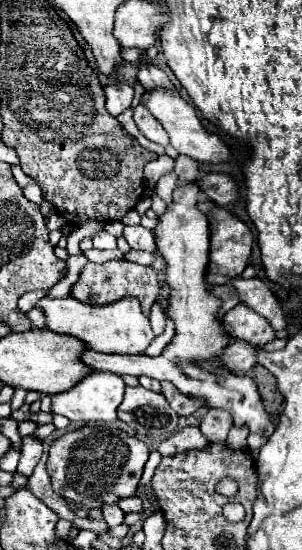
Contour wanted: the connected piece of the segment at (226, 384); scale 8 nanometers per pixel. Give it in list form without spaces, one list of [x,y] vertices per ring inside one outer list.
[[[190,181],[186,185],[178,185],[174,189],[172,195],[172,203],[166,207],[166,213],[158,217],[158,223],[154,227],[154,239],[156,239],[156,253],[164,259],[166,267],[166,281],[170,287],[170,295],[168,295],[168,307],[166,307],[166,315],[168,319],[174,323],[174,337],[172,341],[164,347],[164,351],[158,357],[148,357],[148,355],[106,355],[106,353],[98,353],[98,351],[88,351],[84,353],[84,363],[94,367],[96,371],[110,371],[110,373],[118,373],[118,375],[146,375],[152,379],[162,379],[162,381],[170,381],[174,383],[174,387],[188,395],[188,397],[196,397],[196,399],[204,399],[204,407],[208,409],[222,409],[222,411],[230,411],[232,415],[232,425],[246,425],[250,429],[248,433],[248,447],[262,447],[268,437],[274,433],[272,427],[272,419],[268,417],[258,385],[252,377],[248,375],[236,375],[234,371],[230,371],[228,367],[218,367],[214,371],[206,371],[200,363],[204,361],[214,361],[218,359],[224,349],[234,341],[234,337],[230,335],[230,331],[226,331],[222,319],[218,319],[218,311],[222,307],[222,301],[210,291],[208,285],[208,251],[210,251],[210,227],[208,227],[208,217],[198,209],[198,197],[200,197],[200,185],[196,181]]]

